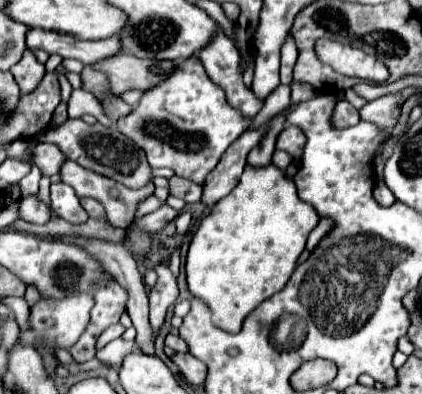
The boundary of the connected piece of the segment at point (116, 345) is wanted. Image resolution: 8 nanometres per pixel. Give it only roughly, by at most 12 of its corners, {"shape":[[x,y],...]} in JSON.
{"shape":[[115,339],[97,359],[119,367],[125,353],[139,351],[135,341]]}

